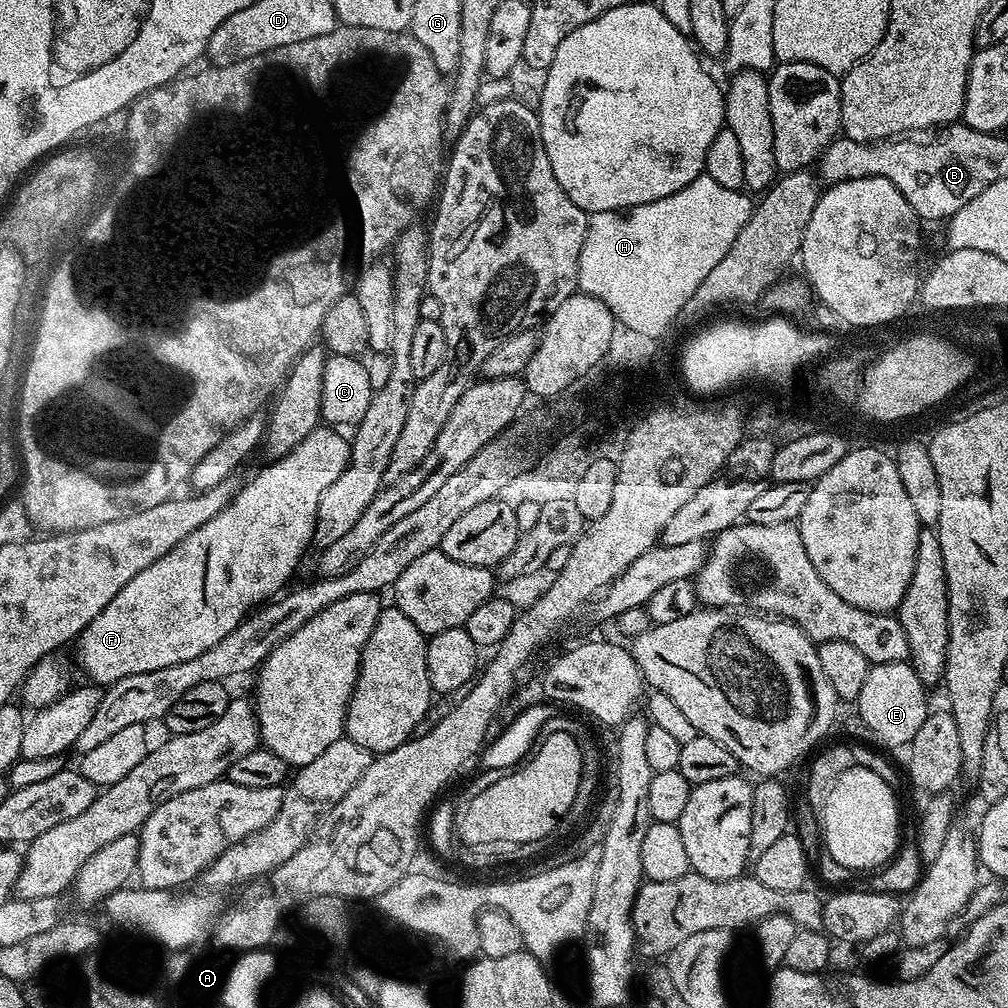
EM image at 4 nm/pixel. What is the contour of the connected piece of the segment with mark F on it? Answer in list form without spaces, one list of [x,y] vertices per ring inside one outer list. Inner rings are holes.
[[[316,427],[310,434],[306,434],[306,438],[302,438],[302,442],[298,446],[294,446],[279,458],[273,459],[276,461],[266,465],[249,484],[247,481],[236,493],[236,497],[221,512],[214,514],[214,518],[210,518],[210,522],[198,526],[198,530],[194,530],[194,534],[190,534],[185,540],[178,542],[178,546],[174,546],[165,556],[158,558],[150,566],[146,566],[146,570],[142,570],[142,574],[134,574],[134,578],[130,578],[130,582],[126,582],[126,586],[122,586],[122,590],[118,590],[118,594],[114,594],[114,598],[110,598],[110,606],[106,606],[106,610],[102,610],[102,614],[98,614],[98,618],[94,618],[94,622],[90,622],[90,626],[82,629],[74,641],[76,656],[80,659],[80,668],[92,679],[89,681],[96,686],[107,686],[122,678],[130,678],[130,674],[146,674],[150,670],[162,670],[162,666],[174,666],[178,662],[187,662],[189,658],[198,658],[198,654],[202,654],[202,650],[210,650],[210,646],[214,646],[222,638],[226,638],[226,634],[230,634],[230,630],[234,630],[234,626],[241,624],[245,616],[249,615],[253,609],[263,605],[269,598],[275,597],[285,587],[283,584],[295,574],[304,547],[308,543],[310,545],[313,543],[316,535],[318,498],[322,498],[322,490],[326,490],[326,486],[330,486],[330,482],[334,482],[334,478],[338,478],[347,466],[349,447],[349,441],[341,436],[335,427]]]

